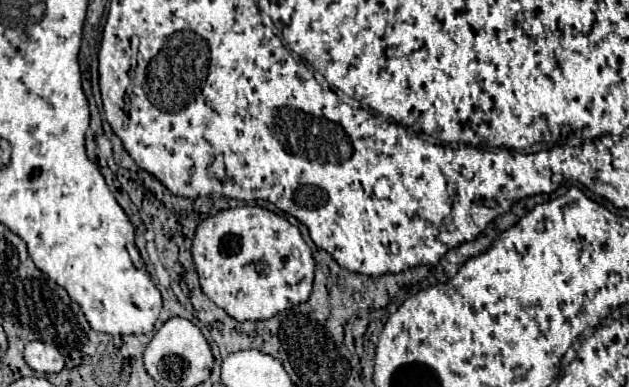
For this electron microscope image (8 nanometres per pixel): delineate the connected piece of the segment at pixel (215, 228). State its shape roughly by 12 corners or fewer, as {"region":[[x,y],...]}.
{"region":[[259,205],[201,221],[203,293],[239,323],[311,295],[295,225]]}

